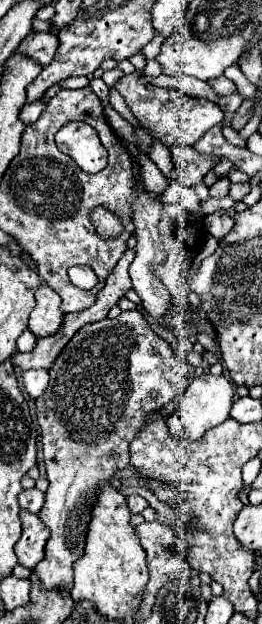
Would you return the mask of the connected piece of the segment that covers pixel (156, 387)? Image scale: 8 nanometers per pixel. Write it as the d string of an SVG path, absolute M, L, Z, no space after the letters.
M122 311L116 319L102 319L98 323L88 323L84 325L82 329L76 331L76 335L68 341L68 345L64 347L64 351L60 353L60 357L56 359L56 363L52 365L52 371L50 371L50 383L48 383L48 389L44 391L44 395L40 395L40 399L36 399L36 417L38 417L38 423L40 423L40 429L42 429L42 447L44 447L44 465L46 465L46 477L50 481L50 487L46 491L46 503L42 507L42 511L38 513L38 517L42 519L42 523L50 529L50 539L46 543L46 555L44 559L34 567L34 573L40 581L40 587L42 591L60 591L60 593L70 593L72 589L72 563L76 559L80 559L84 555L84 539L86 539L86 525L88 525L88 519L90 519L90 509L92 509L92 503L96 499L96 491L100 487L102 481L110 481L114 477L116 471L124 469L130 459L128 459L128 445L130 441L134 439L136 431L140 431L140 425L144 423L146 415L150 415L152 411L164 407L174 395L182 393L186 387L188 387L190 379L188 379L188 363L178 359L172 351L172 347L162 339L158 337L152 327L148 325L146 317L140 313L140 311Z

